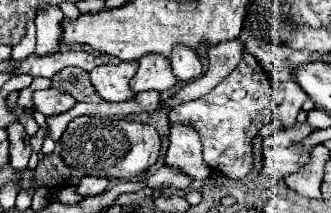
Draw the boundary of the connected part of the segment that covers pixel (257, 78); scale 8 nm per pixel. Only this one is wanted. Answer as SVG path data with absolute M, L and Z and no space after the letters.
M244 54L240 64L206 96L172 108L170 124L192 122L204 144L204 162L224 176L244 178L254 166L252 140L256 138L258 130L272 120L264 116L270 88L272 84L264 68L250 54Z

